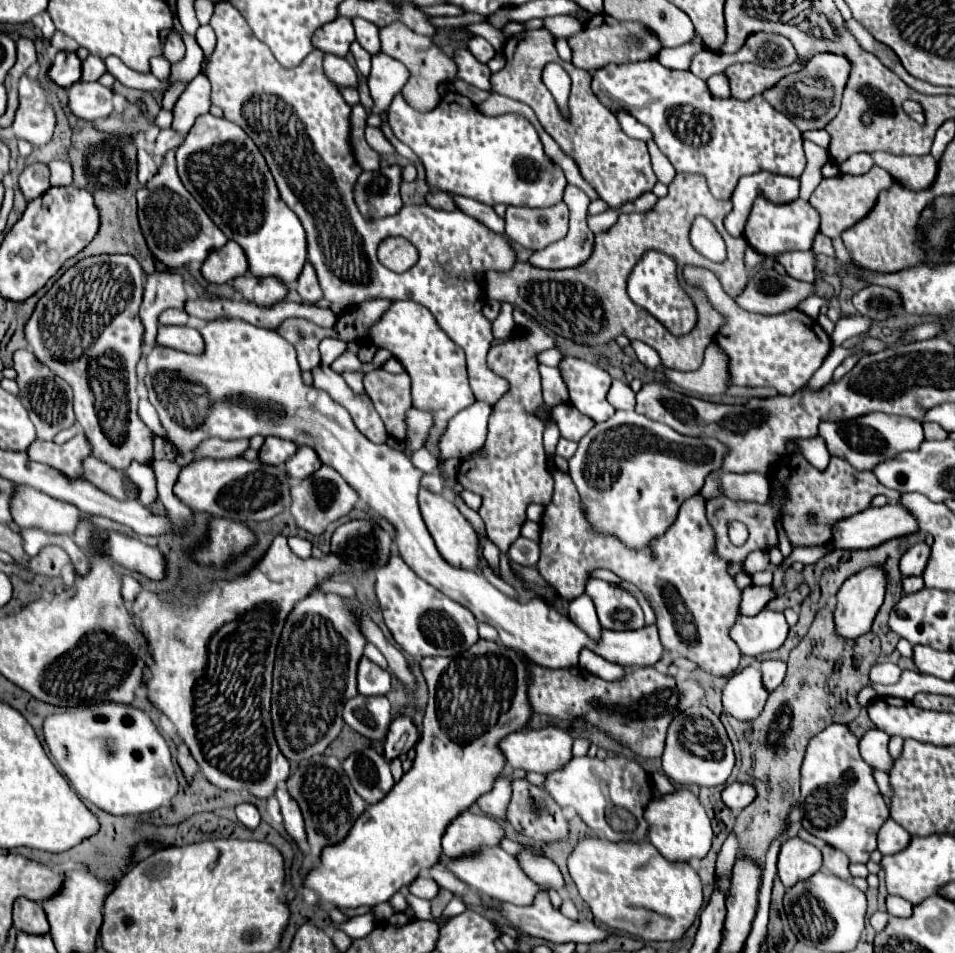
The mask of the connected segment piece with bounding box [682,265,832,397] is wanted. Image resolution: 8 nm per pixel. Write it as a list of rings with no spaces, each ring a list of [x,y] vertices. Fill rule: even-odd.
[[[686,265],[682,269],[682,277],[688,285],[704,291],[710,305],[724,317],[724,325],[716,333],[714,341],[720,343],[720,349],[724,349],[730,359],[728,371],[732,385],[774,387],[780,395],[790,397],[808,383],[808,379],[830,355],[830,335],[820,327],[818,321],[810,319],[806,313],[798,309],[790,309],[788,313],[776,315],[748,313],[724,293],[716,275],[708,273],[708,269],[696,269],[694,265]]]

